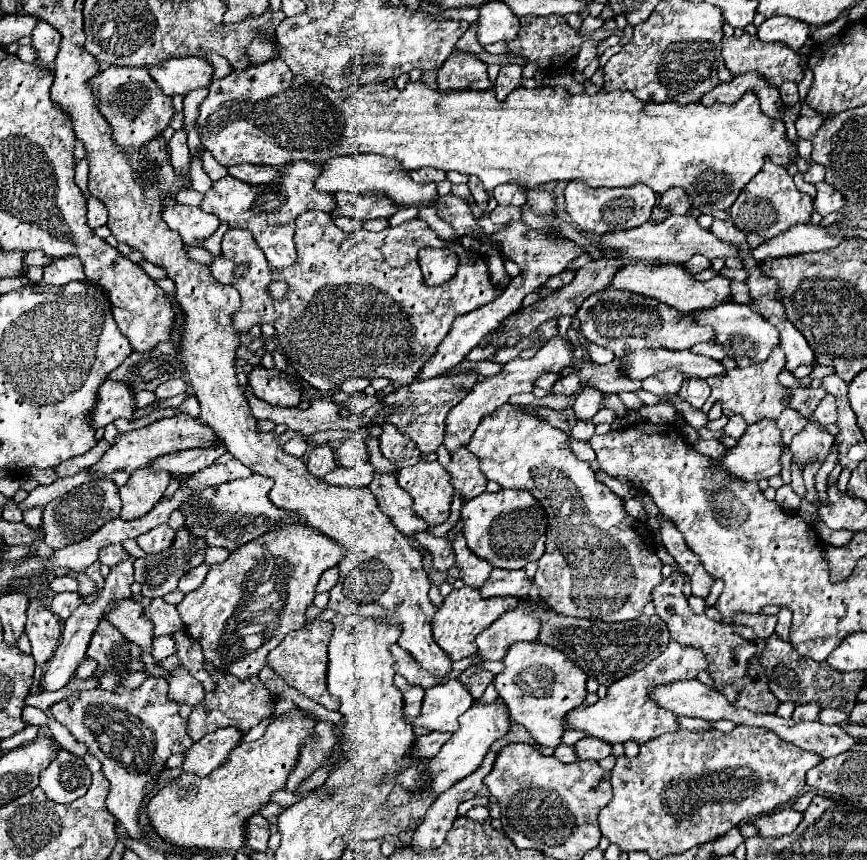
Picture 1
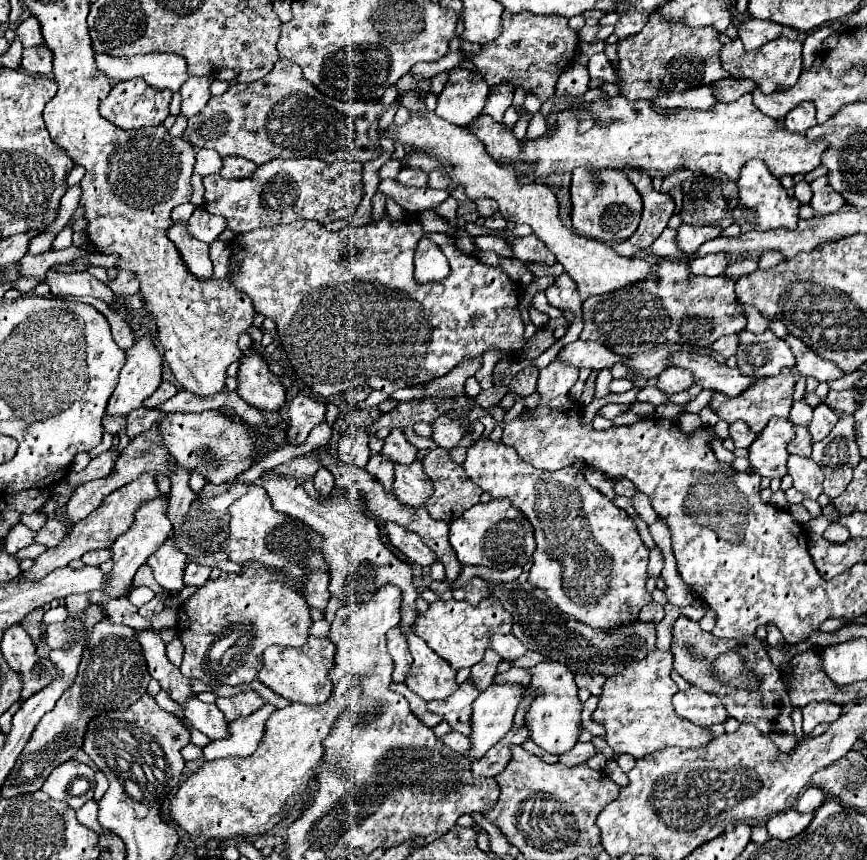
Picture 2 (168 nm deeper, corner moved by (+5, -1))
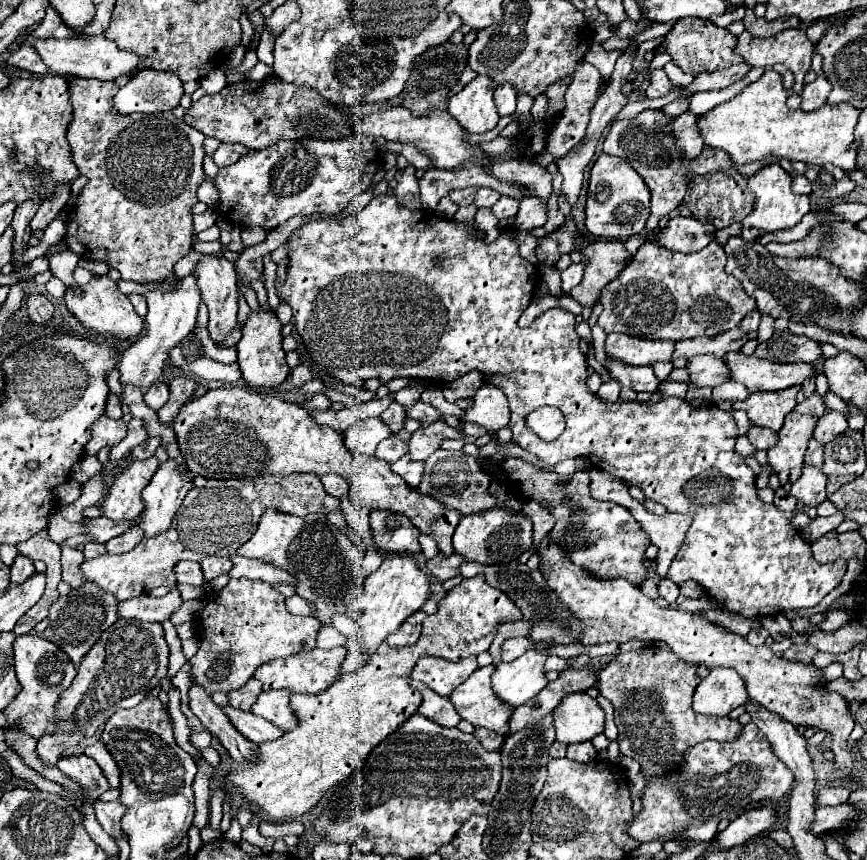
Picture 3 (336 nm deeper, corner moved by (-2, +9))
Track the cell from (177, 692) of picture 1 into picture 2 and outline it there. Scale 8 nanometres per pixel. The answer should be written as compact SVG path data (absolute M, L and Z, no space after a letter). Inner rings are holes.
M191 695L185 703L181 703L183 715L209 739L221 739L227 735L227 721L223 713L215 705L207 705Z

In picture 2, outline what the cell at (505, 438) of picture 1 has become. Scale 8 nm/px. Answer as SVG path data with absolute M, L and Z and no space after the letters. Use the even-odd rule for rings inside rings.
M481 435L469 447L463 469L469 475L469 479L473 479L483 491L489 491L493 497L509 497L511 503L517 509L521 509L525 517L531 521L537 549L533 553L529 583L543 589L565 615L599 629L621 627L637 621L641 607L651 601L645 589L649 549L645 547L633 519L627 515L625 509L615 507L615 503L609 497L591 487L579 469L537 469L531 463L523 461L513 447L507 447L501 441L495 443L489 435Z

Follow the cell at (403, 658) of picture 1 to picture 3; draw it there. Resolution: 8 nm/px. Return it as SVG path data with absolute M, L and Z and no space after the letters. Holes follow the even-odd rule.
M416 611L412 617L408 617L400 629L392 635L388 635L386 643L390 647L404 647L404 645L414 645L422 633L422 621L424 621L426 613L424 611Z

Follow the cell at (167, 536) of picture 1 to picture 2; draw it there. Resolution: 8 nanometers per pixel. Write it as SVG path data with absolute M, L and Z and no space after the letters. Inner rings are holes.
M169 535L161 547L147 559L147 565L153 569L155 581L171 593L183 589L183 571L185 571L185 555L175 547L175 539Z

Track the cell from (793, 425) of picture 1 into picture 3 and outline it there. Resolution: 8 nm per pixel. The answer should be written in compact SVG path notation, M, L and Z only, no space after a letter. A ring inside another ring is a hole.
M812 439L812 443L808 443L808 451L804 457L804 465L814 465L814 467L822 467L824 459L822 459L822 445Z

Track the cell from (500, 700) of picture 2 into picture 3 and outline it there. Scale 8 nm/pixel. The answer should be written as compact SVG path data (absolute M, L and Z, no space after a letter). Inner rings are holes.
M550 641L534 643L518 659L510 663L500 663L496 667L492 675L492 689L504 703L520 707L528 699L536 697L548 685L544 663L548 659L546 651L550 647L552 647Z

